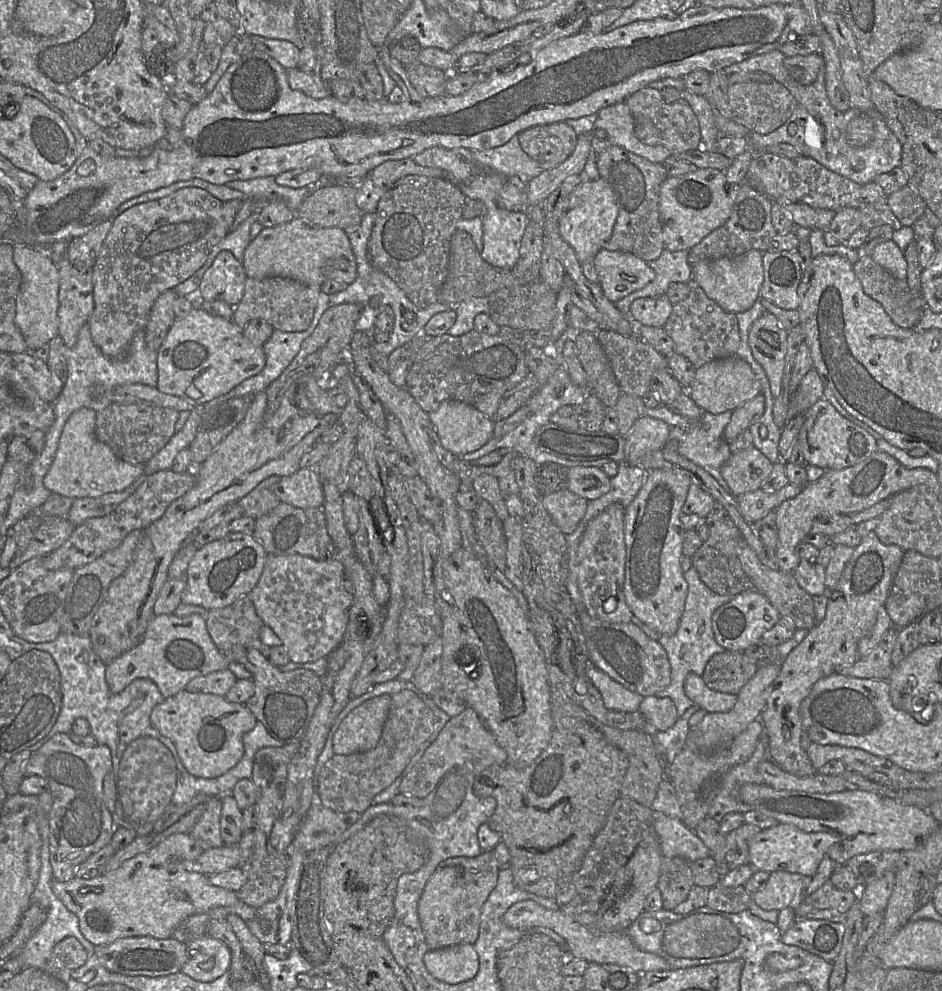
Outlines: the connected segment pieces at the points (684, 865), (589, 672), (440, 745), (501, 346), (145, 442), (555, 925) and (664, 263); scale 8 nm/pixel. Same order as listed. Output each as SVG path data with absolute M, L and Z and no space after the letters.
M662 856L657 888L661 892L664 909L674 910L687 899L694 885L694 876L689 861L680 857Z
M593 664L587 666L586 675L599 691L607 709L624 713L639 710L644 699L642 695L625 688Z
M470 707L444 725L436 739L424 752L422 758L403 778L399 792L416 798L425 798L441 777L453 767L464 767L476 776L493 764L507 764L507 754L496 742L478 714Z
M472 330L461 336L444 334L427 338L413 356L406 377L406 389L428 414L436 411L443 401L455 400L475 407L495 423L495 415L504 394L520 384L529 374L524 348L499 334L489 335Z
M110 403L97 412L95 435L99 441L108 445L118 458L131 464L145 464L176 433L175 425L179 414L179 411L174 408L153 404Z
M532 900L520 901L513 904L504 914L503 922L523 931L535 928L548 928L559 934L567 943L567 955L570 958L584 959L588 963L615 964L630 968L638 974L648 971L671 969L662 957L640 950L626 932L597 934L575 921L560 909L547 909Z
M665 248L657 259L646 263L654 270L655 279L644 288L615 302L616 308L624 316L629 316L630 306L635 299L665 294L671 284L687 283L692 279L692 265L688 262L686 250L673 252Z

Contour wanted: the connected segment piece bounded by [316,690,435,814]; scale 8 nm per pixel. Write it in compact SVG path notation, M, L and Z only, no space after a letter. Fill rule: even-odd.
M402 690L392 696L387 720L382 729L378 744L372 750L348 755L334 754L323 765L316 780L317 801L339 813L357 812L362 814L372 805L373 798L390 786L404 771L411 758L426 742L435 728L435 716L424 701L410 690Z

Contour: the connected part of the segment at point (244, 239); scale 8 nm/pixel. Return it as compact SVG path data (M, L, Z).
M258 211L251 214L235 230L230 231L216 246L214 246L205 263L200 267L202 271L206 272L216 256L224 250L231 252L237 260L242 262L244 252L251 242L251 227L257 222L257 216Z

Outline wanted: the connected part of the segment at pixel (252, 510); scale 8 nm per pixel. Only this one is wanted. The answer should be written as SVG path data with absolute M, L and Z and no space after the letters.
M270 476L262 480L247 495L237 501L244 516L256 519L268 513L280 503L279 498L270 489L280 478L281 476Z

